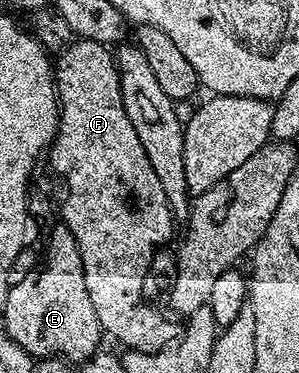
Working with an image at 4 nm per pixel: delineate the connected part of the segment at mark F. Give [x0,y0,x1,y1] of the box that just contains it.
[47,38,179,354]

